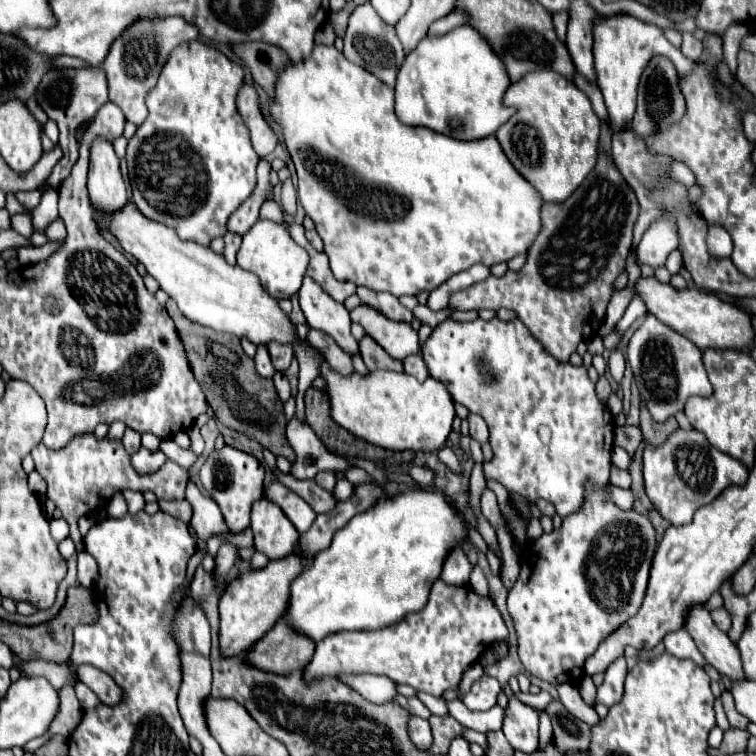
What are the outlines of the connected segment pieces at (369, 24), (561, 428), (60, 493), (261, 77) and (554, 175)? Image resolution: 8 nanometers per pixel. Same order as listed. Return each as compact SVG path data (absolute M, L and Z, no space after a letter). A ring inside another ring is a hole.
M369 2L355 6L355 10L351 12L347 34L345 34L343 42L345 42L343 54L347 56L347 60L351 60L357 66L367 66L363 70L377 76L389 88L395 86L395 78L397 78L397 72L399 72L399 68L403 64L405 52L403 52L403 46L401 46L397 34L395 34L395 26L387 26L387 22L383 22L375 14L375 10L373 10L373 6Z
M449 318L433 328L431 336L423 342L421 356L429 374L449 384L453 400L487 422L491 434L489 444L493 448L493 460L483 464L487 480L497 480L507 492L519 494L531 502L537 498L549 500L561 518L581 510L587 488L599 488L609 482L615 430L613 414L599 402L595 384L587 378L587 370L549 356L519 320L503 322L499 318L477 318L473 322L457 322Z
M81 434L75 436L63 450L47 450L47 446L39 444L35 450L31 450L31 456L35 460L35 470L45 478L47 482L47 498L55 502L55 506L61 510L63 518L67 520L71 534L77 534L77 520L87 514L95 514L99 506L105 506L105 502L119 490L139 490L139 492L155 492L159 500L183 500L185 488L189 482L189 472L179 466L173 460L167 460L163 464L163 470L157 470L155 474L137 474L131 468L129 456L123 450L121 442L113 442L109 438L95 440L93 434Z
M265 42L237 44L233 46L233 50L249 66L253 80L267 92L269 98L275 98L275 80L291 62L287 54L283 54L283 50L279 50L277 46L271 46Z
M537 70L511 84L503 96L503 104L517 108L517 112L495 134L507 158L523 174L523 178L527 178L541 192L545 202L563 202L571 196L571 190L585 180L597 162L601 120L593 112L587 94L581 92L569 78L553 70Z

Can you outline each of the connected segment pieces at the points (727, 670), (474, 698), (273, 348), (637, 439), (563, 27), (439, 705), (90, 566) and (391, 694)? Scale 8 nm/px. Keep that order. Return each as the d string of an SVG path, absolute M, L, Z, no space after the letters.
M697 604L689 608L683 628L691 634L699 652L713 668L731 680L745 678L737 646L727 638L723 630L715 626L715 622L711 622L711 614L705 610L705 606Z
M483 676L479 678L471 690L463 696L463 704L469 708L469 710L489 710L491 706L495 706L497 702L497 694L501 692L501 686L495 678L491 676Z
M269 342L267 350L271 354L273 366L275 370L287 370L293 358L293 348L289 344L281 344L281 342Z
M627 424L619 426L615 432L615 442L617 442L617 446L625 448L633 456L637 446L643 442L643 432L639 426L627 426Z
M555 12L553 14L553 26L557 32L557 38L565 42L565 32L567 32L567 12Z
M417 694L417 698L421 698L421 702L431 710L431 714L435 714L435 716L449 716L447 702L443 698L431 698L431 694Z
M87 552L79 554L79 574L77 574L77 578L79 578L79 584L87 586L87 588L93 588L97 578L99 578L97 562Z
M357 674L357 676L341 676L341 682L355 688L363 698L383 704L391 702L397 696L397 684L391 678L375 676L375 674Z

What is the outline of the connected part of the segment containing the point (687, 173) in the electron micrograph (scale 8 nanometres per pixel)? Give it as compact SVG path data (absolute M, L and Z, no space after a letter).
M675 164L675 178L677 182L683 182L687 188L691 188L695 184L695 174L691 174L691 168L687 164Z

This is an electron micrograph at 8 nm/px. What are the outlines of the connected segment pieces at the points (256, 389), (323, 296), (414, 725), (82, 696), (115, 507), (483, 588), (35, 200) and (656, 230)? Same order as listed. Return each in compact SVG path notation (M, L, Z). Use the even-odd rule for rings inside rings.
M167 302L167 312L169 316L175 320L177 332L185 344L187 350L187 358L191 364L191 370L195 374L195 378L201 382L201 388L207 396L207 402L211 404L217 420L221 424L225 424L227 428L241 432L253 440L257 440L263 448L271 450L273 454L281 454L285 458L289 458L289 462L295 460L295 452L285 436L285 412L283 412L283 402L277 396L275 384L271 378L261 378L255 370L253 358L249 358L243 348L239 338L235 338L233 334L223 334L223 332L215 332L211 328L203 328L199 322L191 322L189 318L185 318L179 308L175 306L175 302ZM203 338L221 342L225 346L231 346L239 356L241 356L241 366L233 368L231 364L225 362L217 362L211 354L203 354Z
M309 276L303 278L303 286L299 290L299 304L311 328L329 334L337 342L337 346L349 356L359 354L359 342L351 334L351 318L347 308L335 302L327 292L323 292L321 286Z
M411 716L411 720L409 720L409 736L411 736L415 746L427 750L431 746L431 728L429 728L429 722L423 720L423 718Z
M77 684L75 686L75 692L77 692L77 698L79 698L79 702L81 702L81 706L83 708L93 708L93 706L97 706L99 704L99 698L97 698L97 694L89 688L89 686L83 686L83 684Z
M115 494L111 498L111 502L107 504L107 514L113 516L113 518L121 518L121 516L127 514L127 504L125 504L125 500L123 500L121 494Z
M475 566L475 568L473 568L469 584L471 584L471 586L473 586L473 590L475 590L475 592L479 592L481 596L487 596L487 594L489 594L489 592L487 592L487 580L485 580L485 576L483 576L483 572L481 572L481 568L479 568L479 566Z
M39 190L39 192L17 192L15 196L17 196L17 200L19 200L25 208L35 208L35 206L39 204L41 190Z
M661 218L655 224L651 224L651 230L647 230L637 246L637 262L647 264L651 268L659 268L665 264L665 258L671 250L675 250L679 244L677 240L677 228L671 218Z

